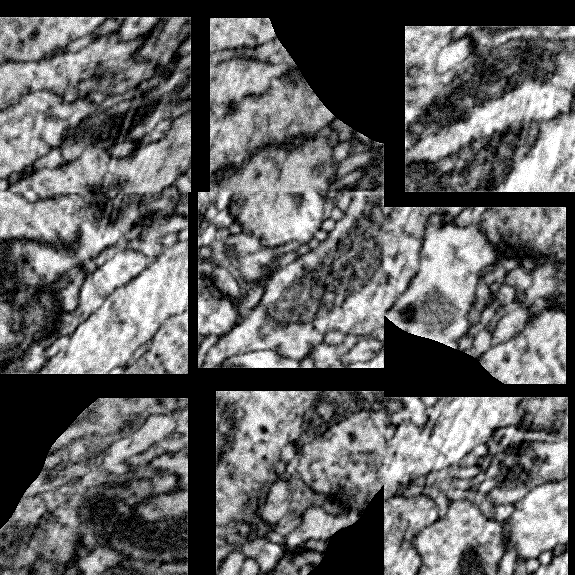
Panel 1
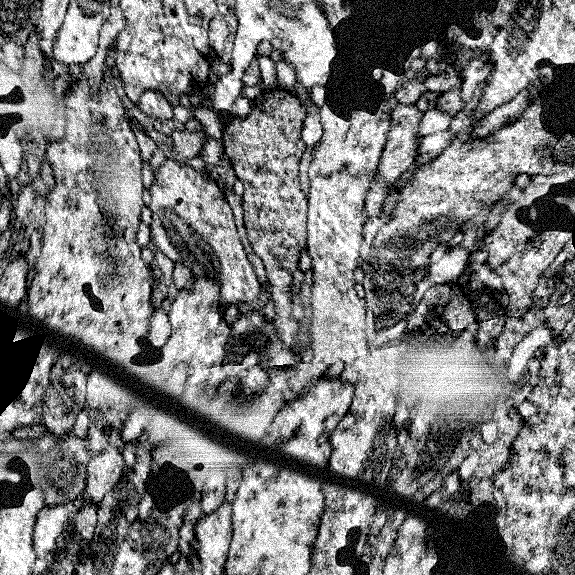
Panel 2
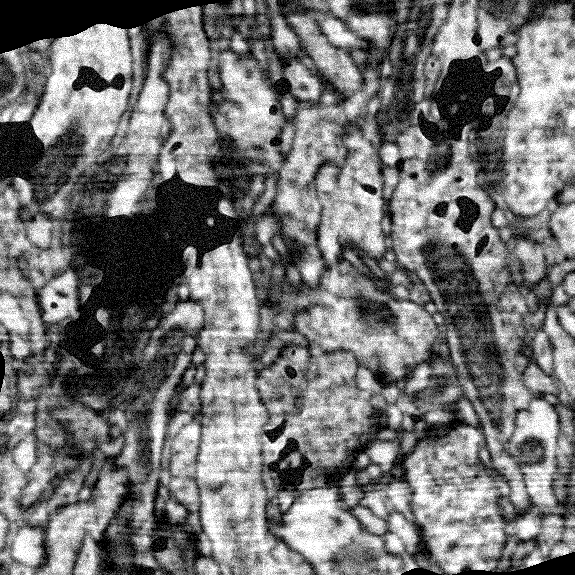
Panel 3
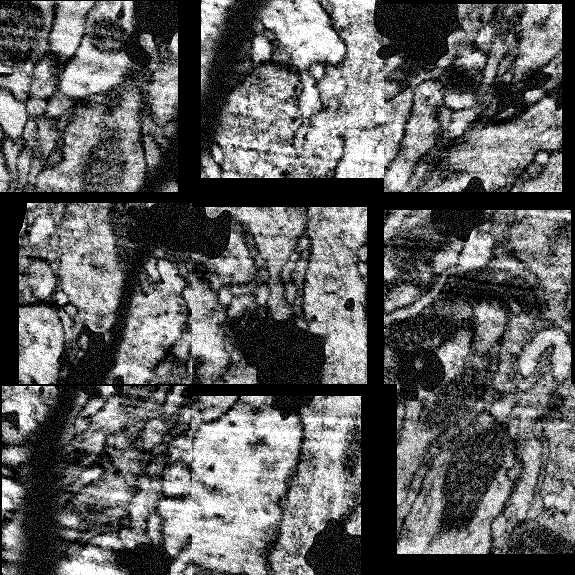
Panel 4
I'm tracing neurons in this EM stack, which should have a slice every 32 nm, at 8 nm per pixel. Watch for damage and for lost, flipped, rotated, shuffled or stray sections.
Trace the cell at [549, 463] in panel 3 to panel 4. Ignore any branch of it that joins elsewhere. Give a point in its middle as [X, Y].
[97, 70]

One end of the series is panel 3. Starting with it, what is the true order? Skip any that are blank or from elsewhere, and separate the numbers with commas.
3, 1, 4, 2

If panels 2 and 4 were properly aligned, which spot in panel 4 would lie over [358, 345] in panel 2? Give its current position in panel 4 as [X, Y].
[356, 318]

